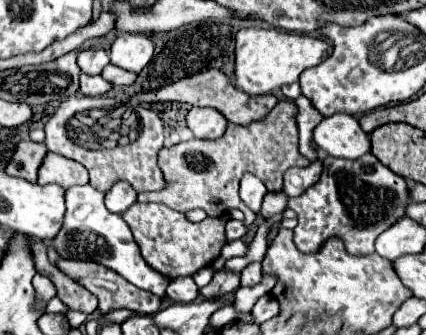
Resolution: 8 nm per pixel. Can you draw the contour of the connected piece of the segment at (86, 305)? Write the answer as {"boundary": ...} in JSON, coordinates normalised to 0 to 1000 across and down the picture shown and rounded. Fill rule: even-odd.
{"boundary":[[[89,713],[80,725],[80,761],[85,761],[85,803],[89,803],[89,815],[99,815],[113,833],[122,833],[122,845],[131,851],[131,869],[136,869],[136,893],[150,910],[160,910],[174,928],[197,928],[197,934],[225,928],[225,910],[230,910],[225,904],[225,887],[207,863],[197,863],[192,851],[174,845],[136,797],[117,791],[117,779],[108,773],[103,731]]]}

